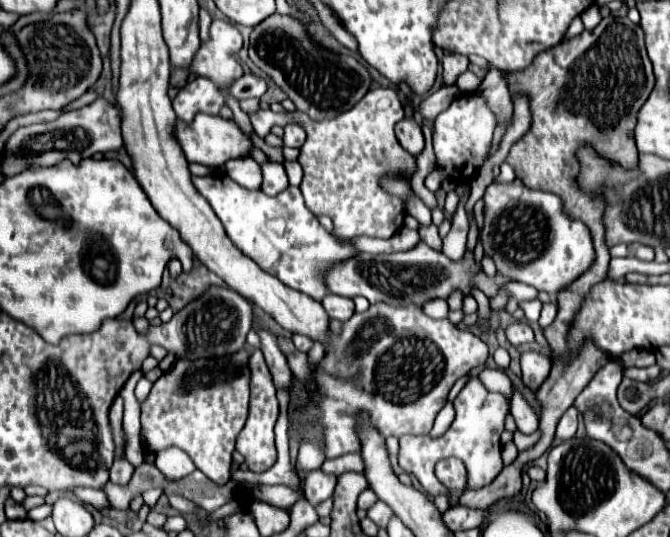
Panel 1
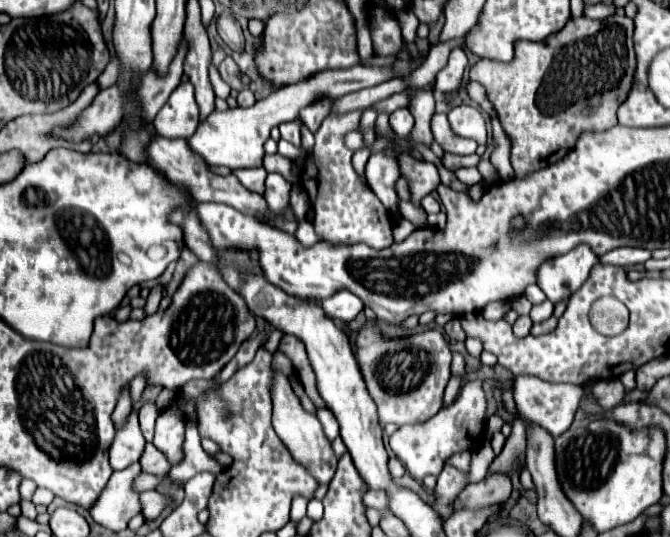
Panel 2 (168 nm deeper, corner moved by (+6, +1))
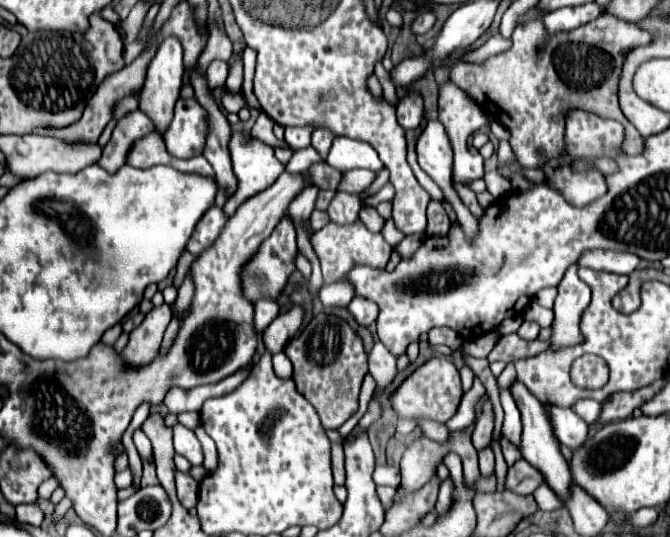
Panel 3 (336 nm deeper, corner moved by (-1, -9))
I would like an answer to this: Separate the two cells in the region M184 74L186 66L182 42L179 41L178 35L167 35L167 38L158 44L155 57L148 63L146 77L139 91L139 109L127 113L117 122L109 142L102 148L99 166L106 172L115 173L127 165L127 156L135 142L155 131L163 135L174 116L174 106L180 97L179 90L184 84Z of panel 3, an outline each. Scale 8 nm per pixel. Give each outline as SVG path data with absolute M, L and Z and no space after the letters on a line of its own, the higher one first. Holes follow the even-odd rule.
M167 35L158 44L155 57L150 60L146 70L146 77L140 89L139 109L155 122L156 131L163 135L163 131L168 128L168 123L174 116L174 106L180 97L181 86L184 84L184 74L186 66L184 63L184 51L182 42L178 35Z
M134 109L127 113L117 122L109 142L102 148L99 166L106 172L117 172L127 165L127 156L135 142L155 131L155 122L143 112L143 109Z

